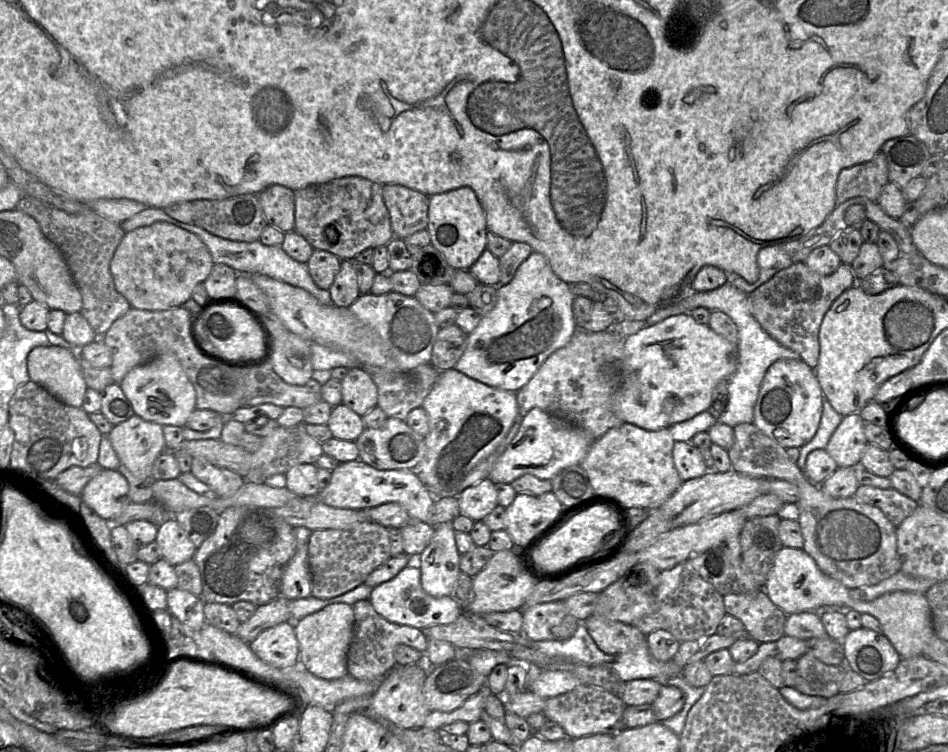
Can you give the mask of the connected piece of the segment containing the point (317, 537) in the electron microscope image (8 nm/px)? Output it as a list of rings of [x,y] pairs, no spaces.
[[[362,522],[346,529],[320,529],[311,532],[308,563],[311,595],[330,599],[364,584],[367,576],[390,558],[387,528],[375,522]]]

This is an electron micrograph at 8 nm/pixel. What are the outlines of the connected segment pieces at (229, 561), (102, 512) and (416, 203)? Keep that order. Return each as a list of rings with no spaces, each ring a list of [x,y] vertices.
[[[231,507],[221,512],[215,532],[193,557],[201,575],[203,601],[228,605],[249,601],[258,607],[279,597],[283,572],[297,550],[293,529],[266,508]]]
[[[102,469],[82,490],[82,502],[107,521],[117,518],[132,503],[129,484],[118,470]]]
[[[384,184],[383,199],[394,237],[404,239],[427,228],[429,196],[400,184]]]

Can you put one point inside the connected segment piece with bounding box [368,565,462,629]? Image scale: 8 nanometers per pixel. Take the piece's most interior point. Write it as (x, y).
(402, 600)

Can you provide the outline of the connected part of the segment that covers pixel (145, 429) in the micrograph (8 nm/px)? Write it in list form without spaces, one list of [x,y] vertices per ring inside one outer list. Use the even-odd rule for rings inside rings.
[[[134,414],[107,435],[122,466],[139,479],[150,479],[152,465],[166,450],[163,426]]]

